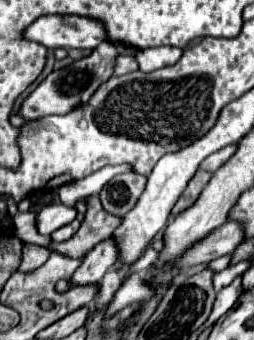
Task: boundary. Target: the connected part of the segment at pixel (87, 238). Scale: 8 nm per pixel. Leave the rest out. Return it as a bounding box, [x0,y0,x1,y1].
[50,196,120,256]

